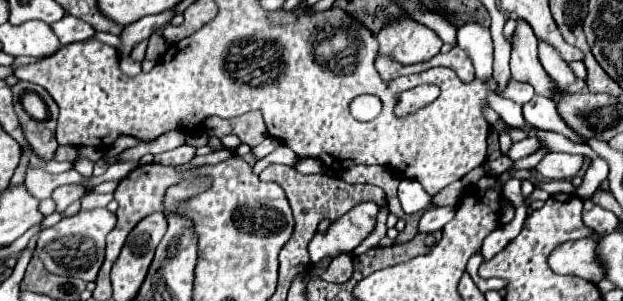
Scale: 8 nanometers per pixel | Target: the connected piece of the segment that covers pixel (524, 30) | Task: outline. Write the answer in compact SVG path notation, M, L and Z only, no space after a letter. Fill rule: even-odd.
M518 21L516 39L512 43L512 59L510 59L511 79L530 83L538 95L558 99L560 87L540 65L536 43L538 41L532 33L532 27L528 27L526 21Z

